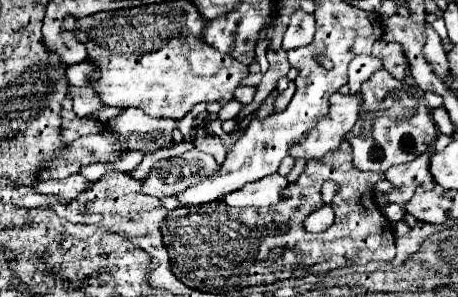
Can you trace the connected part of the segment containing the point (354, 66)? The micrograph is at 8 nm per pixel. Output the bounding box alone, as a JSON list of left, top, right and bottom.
[348,55,379,93]

